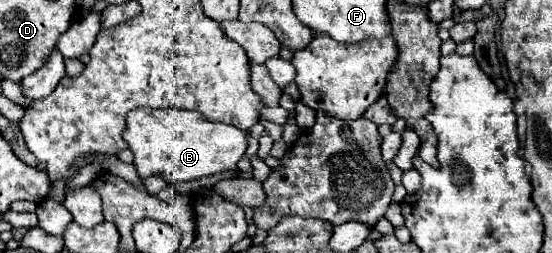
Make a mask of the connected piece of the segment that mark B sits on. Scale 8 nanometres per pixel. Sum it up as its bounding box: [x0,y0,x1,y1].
[124,107,248,181]

